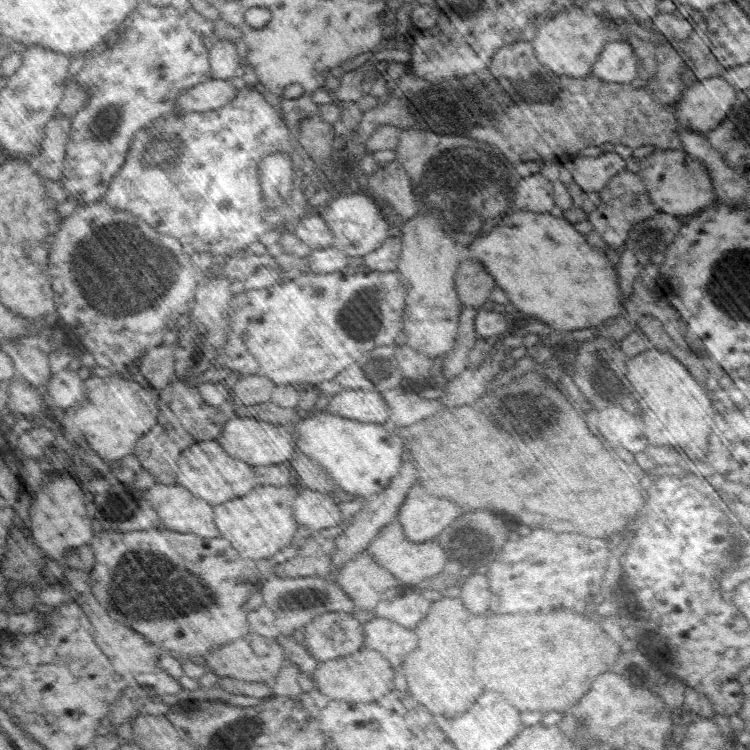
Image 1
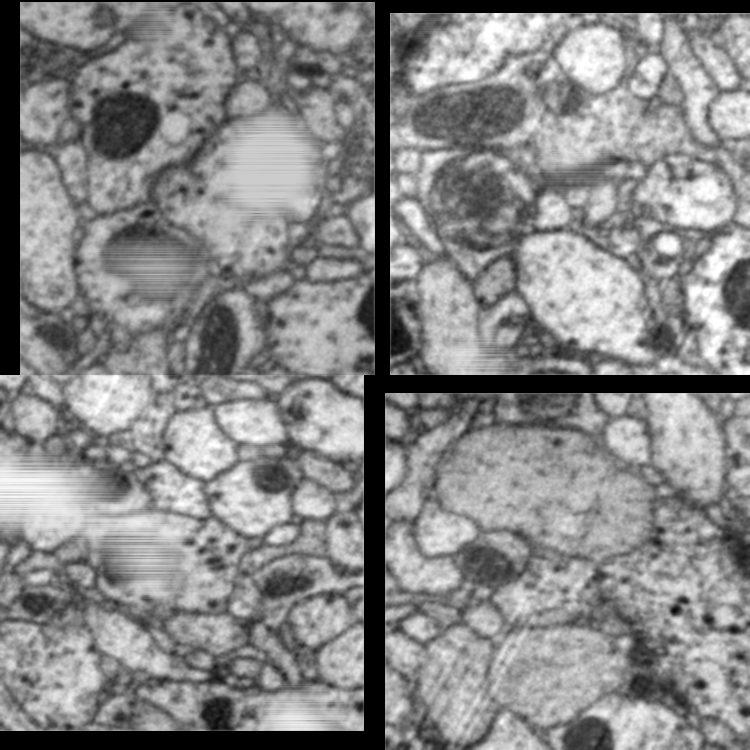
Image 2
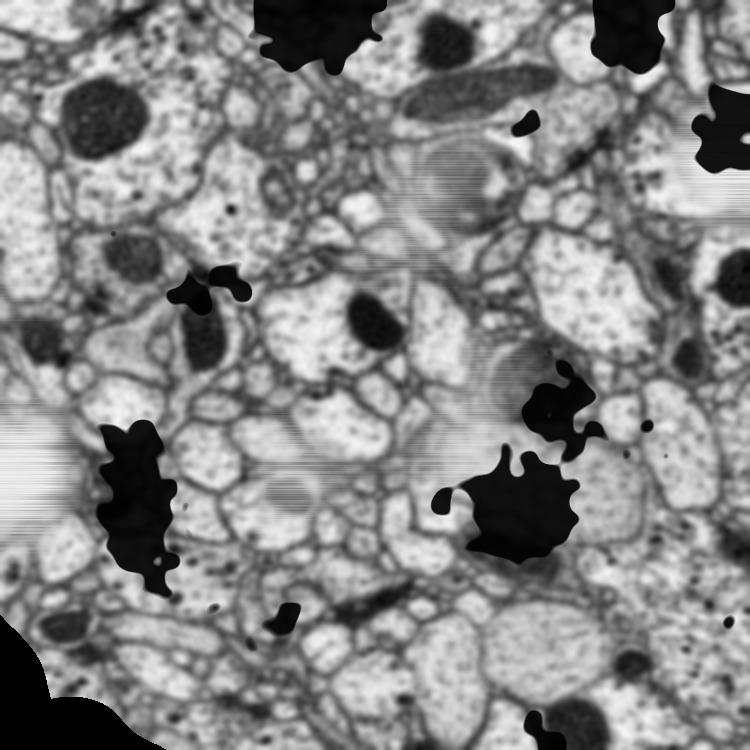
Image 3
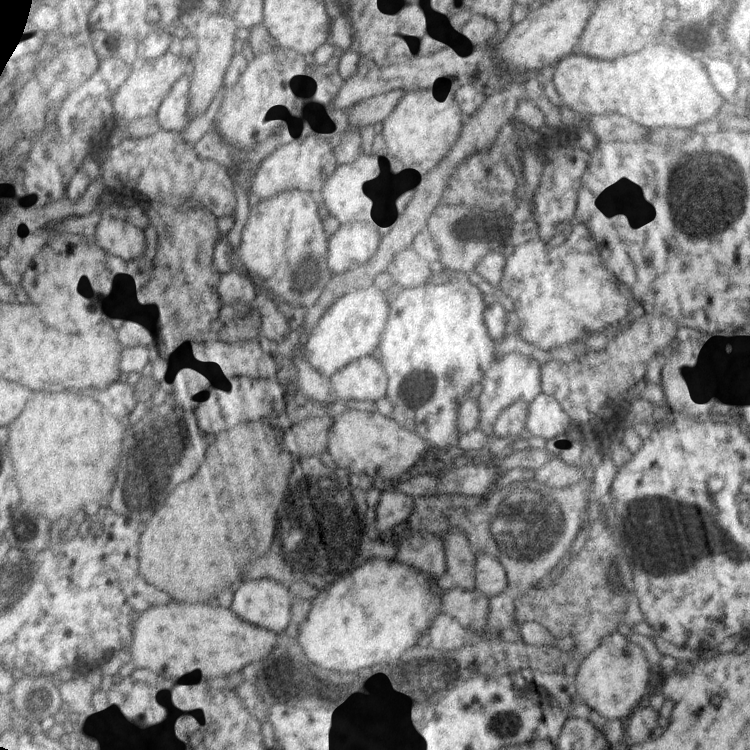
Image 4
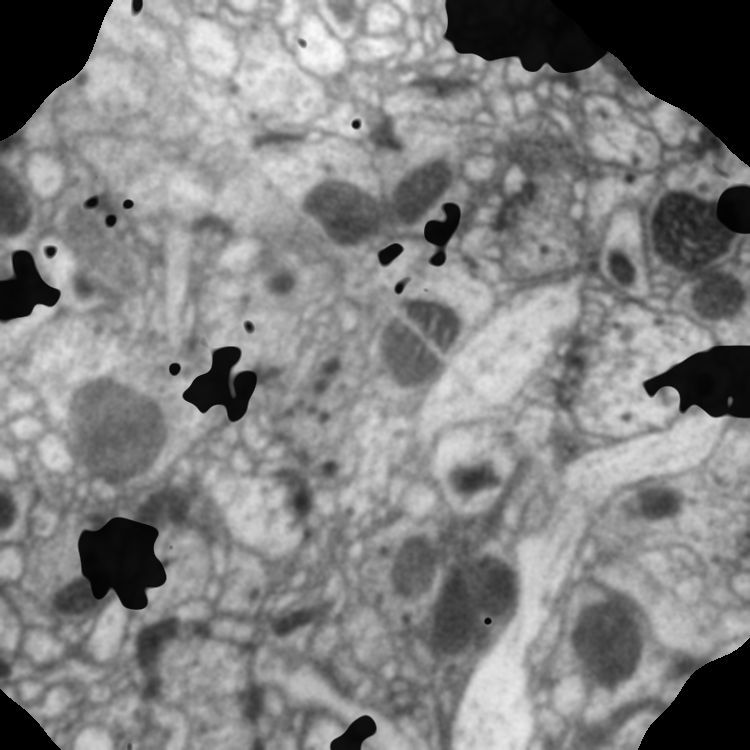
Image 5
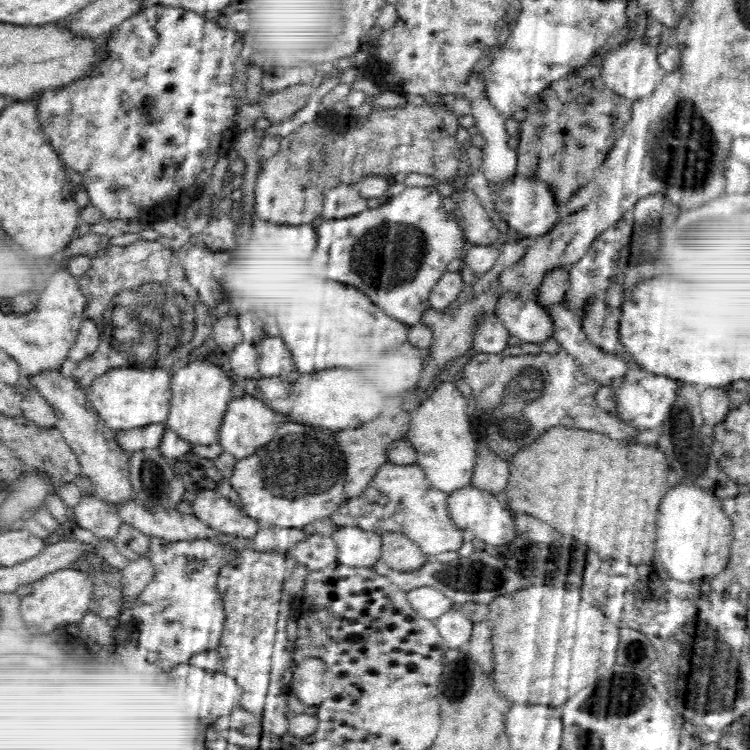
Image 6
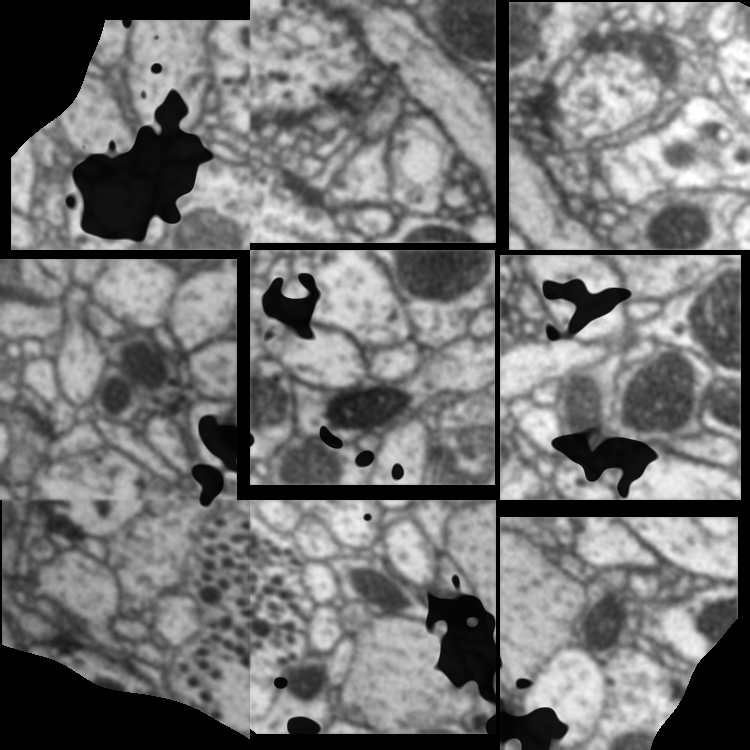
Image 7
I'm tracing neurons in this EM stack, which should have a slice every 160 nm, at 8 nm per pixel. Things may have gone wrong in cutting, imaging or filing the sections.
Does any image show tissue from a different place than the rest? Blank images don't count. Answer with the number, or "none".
5

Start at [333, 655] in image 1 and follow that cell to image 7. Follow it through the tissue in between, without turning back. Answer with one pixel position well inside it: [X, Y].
[176, 618]

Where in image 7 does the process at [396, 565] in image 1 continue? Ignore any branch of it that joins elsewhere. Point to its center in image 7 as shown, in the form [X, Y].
[327, 480]

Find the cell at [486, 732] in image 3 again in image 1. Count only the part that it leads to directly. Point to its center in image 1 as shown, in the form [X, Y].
[489, 726]

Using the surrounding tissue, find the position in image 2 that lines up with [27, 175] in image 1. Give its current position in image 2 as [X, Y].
[46, 176]

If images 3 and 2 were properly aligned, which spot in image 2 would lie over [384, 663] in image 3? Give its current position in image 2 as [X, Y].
[394, 681]

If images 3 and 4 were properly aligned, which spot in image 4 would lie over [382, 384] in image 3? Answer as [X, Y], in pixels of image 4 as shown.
[364, 379]

